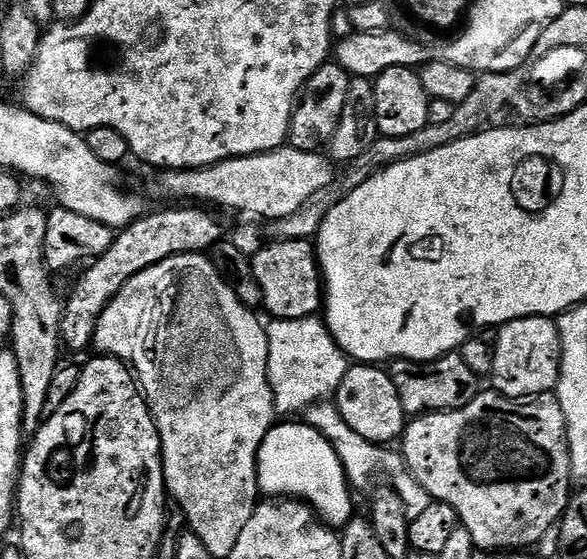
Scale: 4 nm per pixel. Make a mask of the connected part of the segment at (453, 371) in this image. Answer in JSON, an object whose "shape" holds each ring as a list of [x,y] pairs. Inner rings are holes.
{"shape":[[[458,352],[438,357],[436,361],[405,361],[396,359],[390,362],[389,372],[401,399],[404,414],[444,413],[465,407],[481,392],[481,378],[473,375],[469,367],[459,358]]]}

